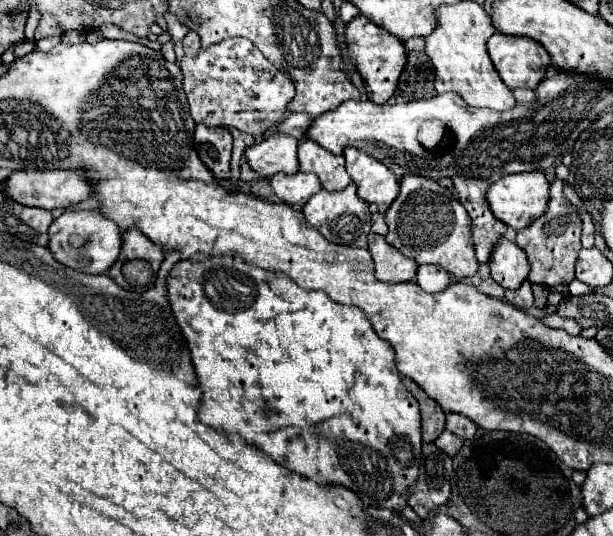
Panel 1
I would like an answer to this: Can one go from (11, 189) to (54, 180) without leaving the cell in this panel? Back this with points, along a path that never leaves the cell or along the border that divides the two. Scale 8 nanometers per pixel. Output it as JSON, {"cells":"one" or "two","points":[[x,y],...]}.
{"cells":"one","points":[[32,178]]}

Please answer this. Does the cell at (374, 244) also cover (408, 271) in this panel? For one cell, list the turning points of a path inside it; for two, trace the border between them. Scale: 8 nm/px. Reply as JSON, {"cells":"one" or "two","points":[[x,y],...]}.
{"cells":"one","points":[[396,273]]}

